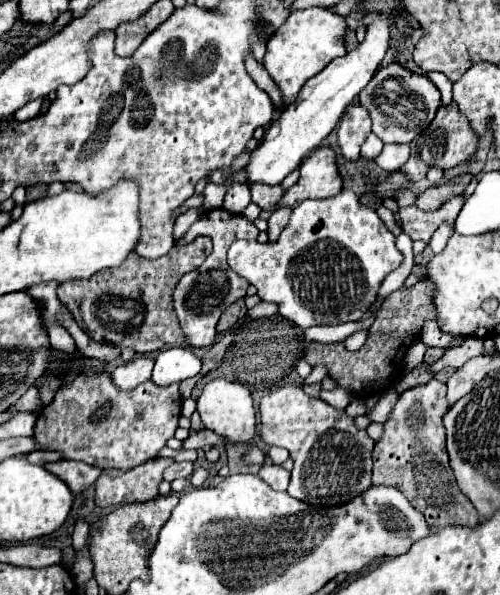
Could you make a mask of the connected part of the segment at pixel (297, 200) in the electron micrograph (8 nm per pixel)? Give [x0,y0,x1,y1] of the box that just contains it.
[260,148,343,220]

